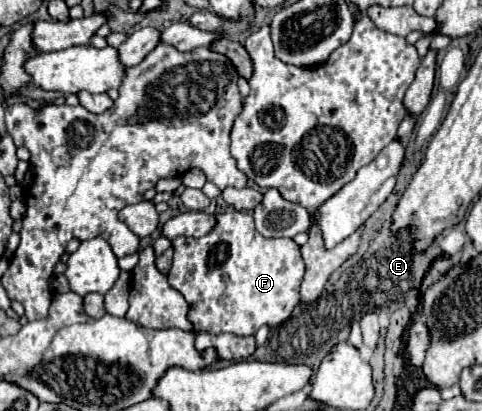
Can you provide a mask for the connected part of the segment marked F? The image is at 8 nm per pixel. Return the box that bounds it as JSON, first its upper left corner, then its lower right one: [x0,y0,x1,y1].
[169,212,305,336]

